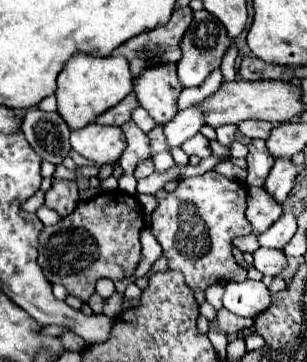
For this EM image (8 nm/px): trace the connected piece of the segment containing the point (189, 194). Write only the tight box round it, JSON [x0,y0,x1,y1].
[152,170,252,290]

